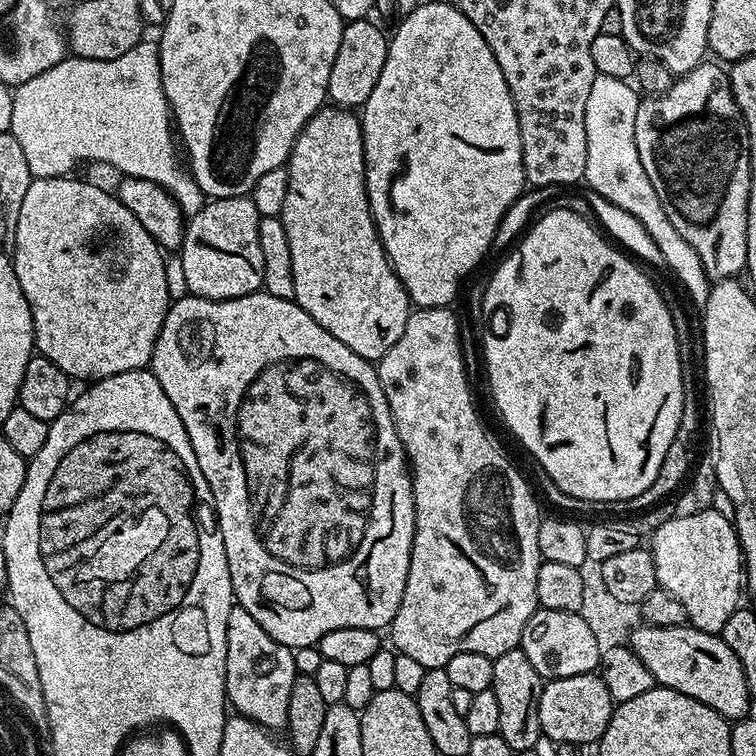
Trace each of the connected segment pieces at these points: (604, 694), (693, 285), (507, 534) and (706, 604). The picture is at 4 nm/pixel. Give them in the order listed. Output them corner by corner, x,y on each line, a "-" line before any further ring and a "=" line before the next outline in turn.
596,672
549,680
544,685
538,706
540,731
547,739
560,746
563,744
595,745
602,738
610,722
613,707
610,690
606,690
606,682
602,682
602,678
=
597,74
590,86
590,98
586,98
586,170
584,180
591,191
606,198
614,206
621,207
642,222
654,243
662,252
667,270
680,279
688,296
698,306
708,300
710,281
702,266
702,258
694,254
694,246
670,226
662,202
658,202
658,190
650,186
646,170
642,170
642,158
638,158
638,146
634,142
634,118
638,118
638,106
642,96
628,80
619,80
=
451,307
447,308
416,308
409,311
408,321
406,322
406,330
402,330
402,338
398,338
398,342
394,342
394,346
390,346
390,350
386,350
386,354
382,354
382,358
376,364
376,373
378,374
378,382
382,382
382,394
386,394
386,402
390,402
390,414
394,418
394,426
398,430
398,438
402,438
402,446
404,452
408,456
408,463
412,473
412,489
414,490
414,546
410,554
410,570
406,578
406,590
402,594
402,602
398,606
398,610
394,614
390,625
390,633
392,632
391,647
399,654
407,654
410,658
415,658
417,662
422,662
425,670
429,668
444,668
450,662
450,658
454,658
454,654
486,654
493,658
506,654
510,650
520,647
520,639
522,638
522,630
526,630
526,622
530,622
530,618
537,610
536,591
538,590
538,570
542,563
542,557
538,550
538,526
542,519
542,511
536,505
536,496
532,493
530,485
524,481
524,476
504,457
504,452
498,445
492,441
490,433
484,429
484,424
480,421
480,412
476,409
476,400
472,397
472,388
468,385
468,372
464,369
464,348
460,345
460,324
456,321
456,316
452,313
=
713,510
689,517
673,515
670,520
664,520
657,526
656,533
652,536
652,544
650,543
650,551
654,558
657,585
674,598
678,598
682,606
686,606
687,623
703,632
719,634
722,626
726,626
726,618
730,618
730,614
734,614
734,610
741,607
742,589
746,584
744,558
733,521

